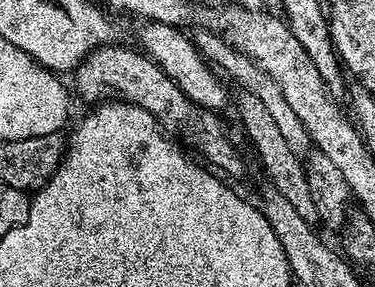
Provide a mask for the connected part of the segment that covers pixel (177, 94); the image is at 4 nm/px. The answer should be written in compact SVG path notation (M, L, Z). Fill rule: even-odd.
M121 42L105 44L83 58L71 79L77 83L77 92L83 99L93 100L92 102L124 100L127 104L139 106L156 116L166 133L179 138L186 149L197 148L196 155L212 165L218 173L226 177L244 174L245 160L241 157L236 142L229 137L228 130L221 125L221 120L217 117L220 115L191 102L191 98L187 98L170 76L144 52L124 48Z

